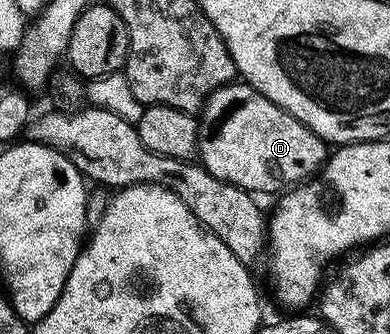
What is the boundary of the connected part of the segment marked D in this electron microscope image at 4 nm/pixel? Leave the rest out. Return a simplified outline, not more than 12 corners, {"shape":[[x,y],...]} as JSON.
{"shape":[[241,80],[196,121],[212,176],[258,196],[314,177],[316,132]]}

